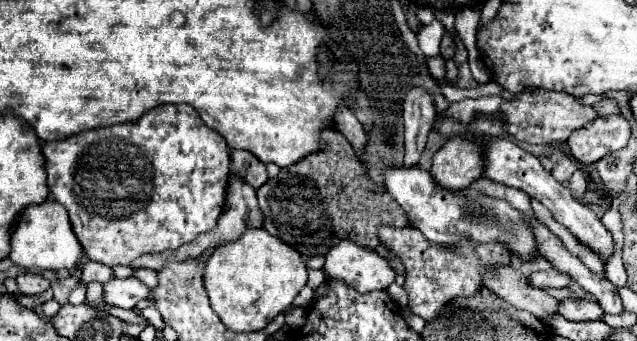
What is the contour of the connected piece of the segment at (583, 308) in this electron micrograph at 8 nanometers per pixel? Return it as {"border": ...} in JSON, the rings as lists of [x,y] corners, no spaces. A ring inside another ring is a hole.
{"border":[[[564,298],[558,302],[558,314],[566,320],[600,320],[602,308],[596,300],[580,300],[580,298]]]}

